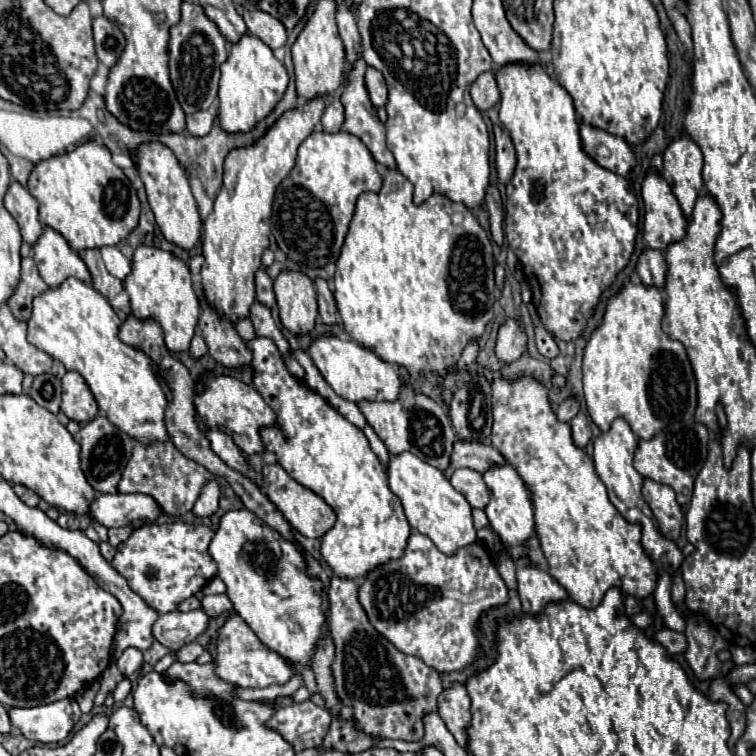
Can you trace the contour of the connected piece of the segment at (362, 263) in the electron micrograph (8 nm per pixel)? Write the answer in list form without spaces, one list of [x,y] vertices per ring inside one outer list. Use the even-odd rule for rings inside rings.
[[[387,168],[383,172],[383,186],[381,186],[379,192],[363,192],[357,198],[355,214],[351,218],[345,242],[341,246],[333,280],[335,280],[335,300],[337,300],[337,308],[339,308],[345,332],[355,342],[363,344],[365,348],[375,348],[379,358],[383,358],[391,364],[403,364],[413,376],[421,376],[423,372],[433,372],[433,370],[443,372],[449,362],[457,362],[463,348],[467,346],[467,342],[473,336],[483,336],[489,320],[493,318],[491,308],[497,302],[497,288],[495,288],[495,282],[493,282],[493,246],[491,246],[491,240],[489,240],[487,232],[483,230],[483,226],[473,216],[473,212],[465,204],[457,204],[457,202],[449,200],[445,194],[431,194],[427,202],[415,206],[413,204],[411,182],[397,168],[393,168],[393,170]]]

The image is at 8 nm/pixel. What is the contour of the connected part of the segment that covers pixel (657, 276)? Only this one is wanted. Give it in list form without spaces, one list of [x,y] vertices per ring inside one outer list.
[[[645,248],[637,260],[637,272],[641,276],[641,282],[663,288],[663,274],[667,274],[667,264],[663,262],[663,252],[655,250],[655,248]]]

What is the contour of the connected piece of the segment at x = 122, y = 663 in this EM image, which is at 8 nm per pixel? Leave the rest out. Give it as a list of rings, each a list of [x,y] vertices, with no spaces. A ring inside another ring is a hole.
[[[127,648],[117,660],[115,660],[115,666],[125,674],[125,676],[131,676],[135,670],[139,670],[143,664],[143,652],[137,650],[137,648]]]

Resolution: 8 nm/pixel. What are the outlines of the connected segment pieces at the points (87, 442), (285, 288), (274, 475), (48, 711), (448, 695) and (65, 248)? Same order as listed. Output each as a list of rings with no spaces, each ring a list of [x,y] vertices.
[[[95,416],[91,422],[87,422],[77,434],[75,440],[81,446],[81,470],[85,472],[87,480],[97,492],[117,492],[117,484],[121,480],[121,472],[125,464],[129,462],[131,450],[133,450],[133,438],[115,430],[111,422],[105,416]]]
[[[283,270],[273,282],[281,324],[295,332],[311,332],[317,318],[317,294],[313,280],[295,270]]]
[[[279,464],[263,466],[263,492],[283,512],[283,516],[289,520],[289,524],[307,538],[321,538],[335,524],[333,508],[321,496],[317,496],[309,488],[301,486],[299,482],[295,482]]]
[[[65,698],[37,708],[9,708],[9,718],[25,738],[49,744],[69,736],[81,718],[81,710],[73,698]]]
[[[453,684],[451,688],[445,688],[437,698],[437,712],[443,718],[449,732],[459,742],[459,746],[465,746],[467,742],[467,734],[463,734],[463,730],[467,728],[467,722],[471,722],[469,706],[471,702],[463,684]]]
[[[45,226],[45,232],[33,246],[33,258],[37,262],[41,278],[49,288],[61,286],[61,282],[65,282],[69,276],[91,284],[91,272],[85,262],[77,252],[71,250],[67,240],[49,226]]]

